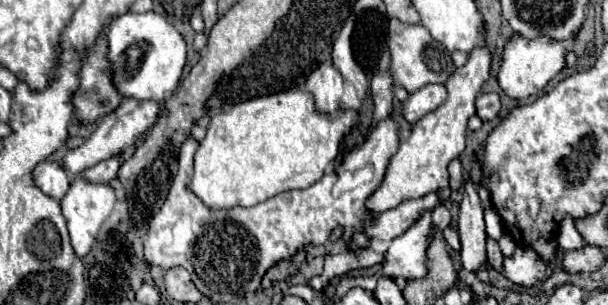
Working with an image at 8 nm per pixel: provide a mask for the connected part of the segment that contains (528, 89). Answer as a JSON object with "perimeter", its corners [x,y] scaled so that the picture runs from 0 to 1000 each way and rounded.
{"perimeter":[[[849,121],[839,128],[829,154],[829,187],[826,187],[826,213],[822,213],[822,239],[819,239],[819,266],[826,298],[842,318],[842,325],[865,325],[872,311],[882,311],[891,298],[891,285],[928,226],[928,180],[931,161],[941,161],[944,128],[934,134],[908,134],[905,121],[885,121],[885,128],[859,128]]]}

